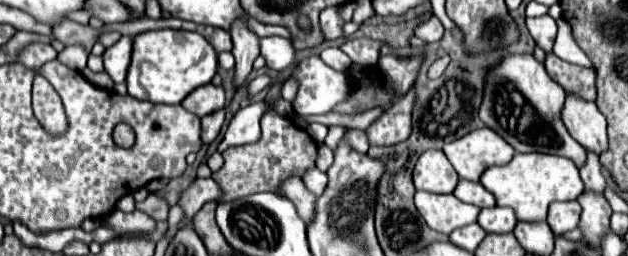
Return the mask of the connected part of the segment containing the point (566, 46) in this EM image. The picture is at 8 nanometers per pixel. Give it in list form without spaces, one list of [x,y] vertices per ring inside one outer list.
[[[557,19],[557,27],[559,27],[559,33],[557,33],[557,39],[555,39],[555,45],[553,45],[553,53],[559,55],[561,59],[569,61],[569,63],[579,65],[579,67],[595,69],[591,65],[591,59],[587,57],[587,53],[577,45],[573,31],[571,31],[571,25],[565,19]]]

